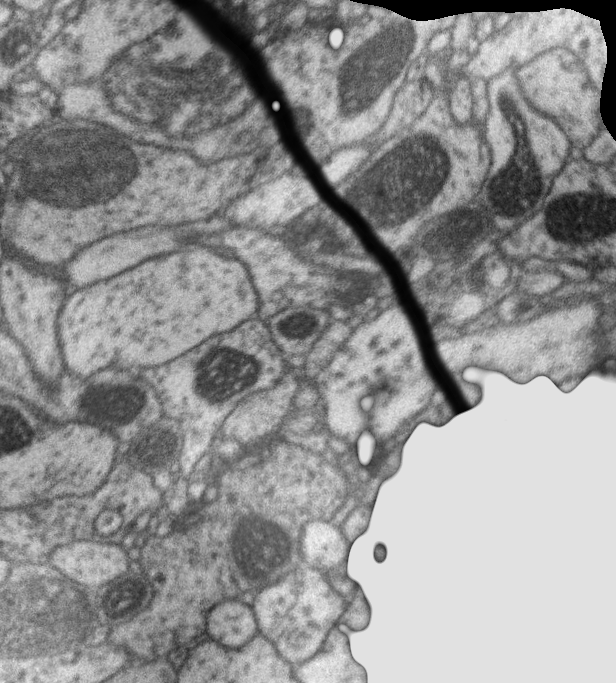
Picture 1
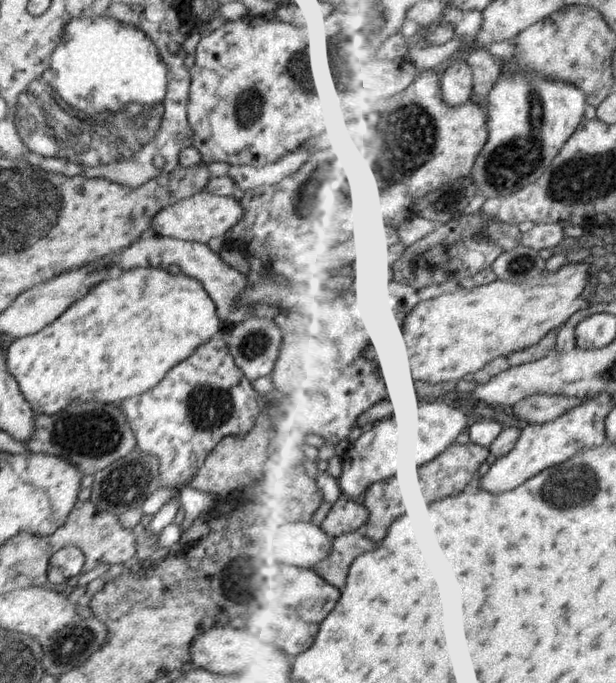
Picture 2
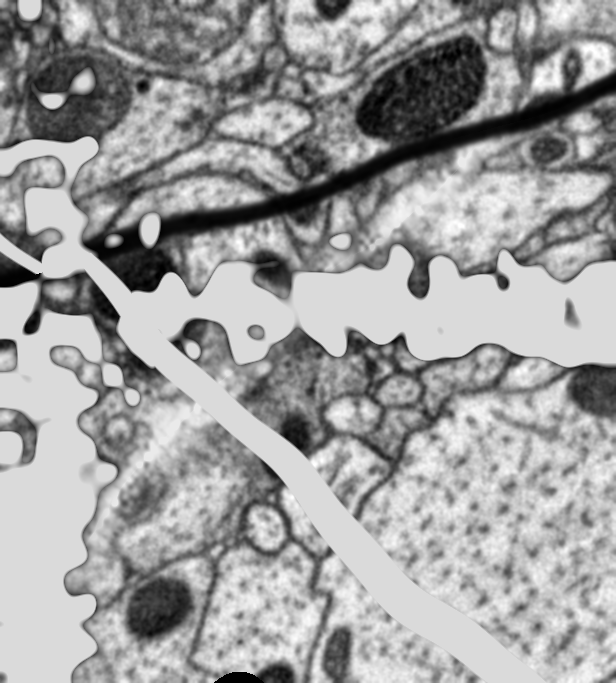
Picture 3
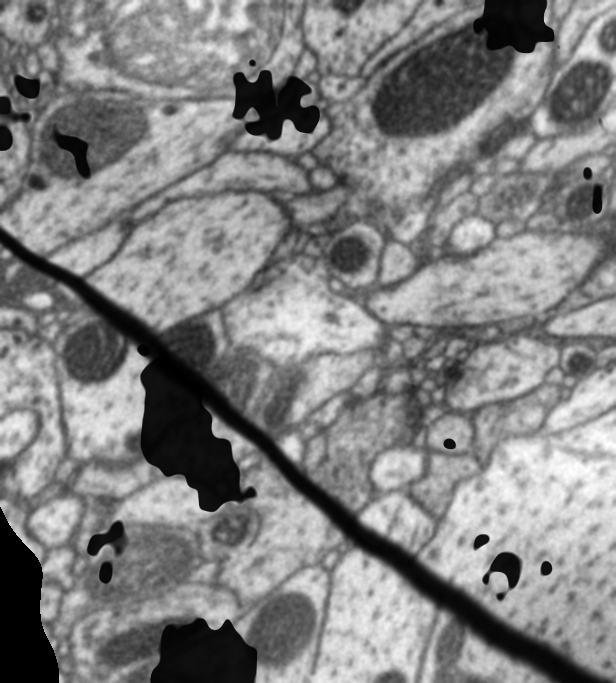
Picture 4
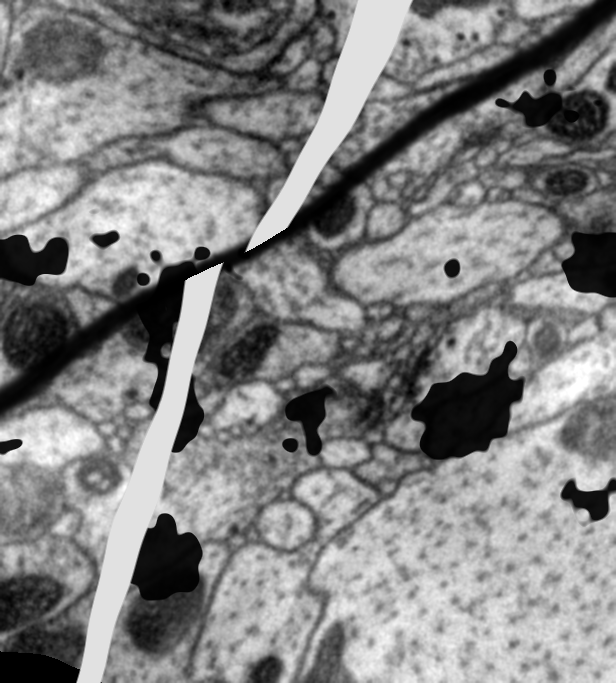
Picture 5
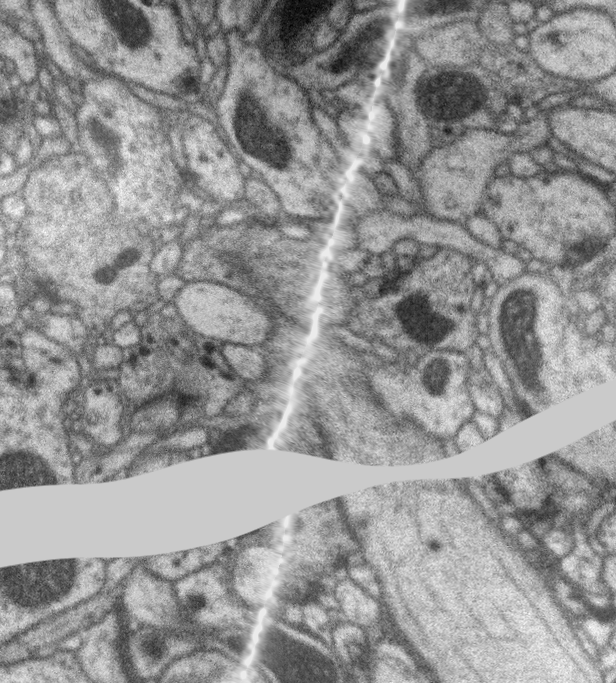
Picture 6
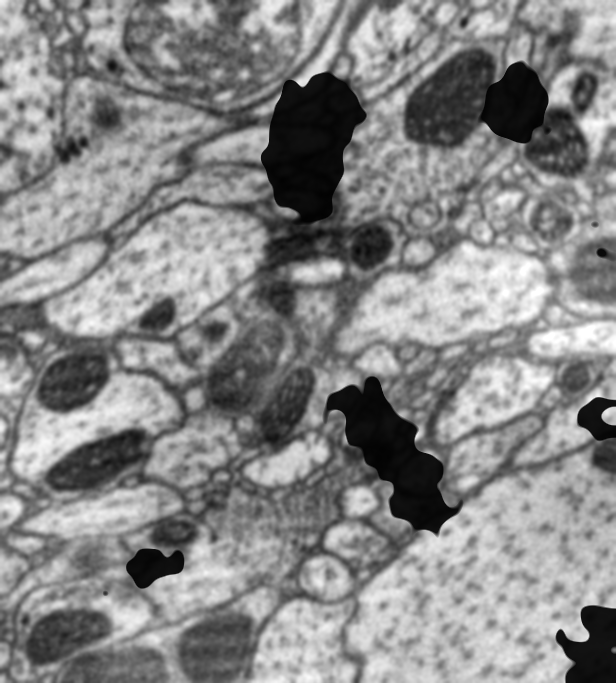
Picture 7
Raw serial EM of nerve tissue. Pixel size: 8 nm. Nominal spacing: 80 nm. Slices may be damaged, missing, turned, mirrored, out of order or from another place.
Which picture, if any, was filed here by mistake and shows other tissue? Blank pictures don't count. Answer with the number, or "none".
6

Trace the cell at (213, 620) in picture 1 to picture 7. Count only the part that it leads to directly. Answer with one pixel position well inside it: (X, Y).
(325, 578)

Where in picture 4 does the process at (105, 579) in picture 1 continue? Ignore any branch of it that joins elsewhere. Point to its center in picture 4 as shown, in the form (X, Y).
(172, 502)

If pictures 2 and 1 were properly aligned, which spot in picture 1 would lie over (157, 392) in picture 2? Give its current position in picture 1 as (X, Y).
(187, 358)

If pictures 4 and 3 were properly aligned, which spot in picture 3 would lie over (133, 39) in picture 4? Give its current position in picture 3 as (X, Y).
(114, 3)

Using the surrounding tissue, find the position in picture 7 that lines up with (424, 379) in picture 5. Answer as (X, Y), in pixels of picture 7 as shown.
(439, 418)

